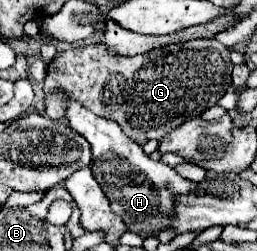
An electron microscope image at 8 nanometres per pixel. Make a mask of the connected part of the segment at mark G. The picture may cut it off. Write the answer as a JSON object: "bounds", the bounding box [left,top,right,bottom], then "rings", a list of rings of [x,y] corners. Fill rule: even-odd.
{"bounds":[43,39,233,145],"rings":[[[197,39],[187,45],[169,45],[135,57],[105,55],[105,51],[101,51],[101,45],[69,49],[59,53],[47,67],[43,87],[46,95],[46,114],[52,120],[64,117],[67,99],[71,97],[81,101],[95,115],[117,121],[125,135],[129,135],[129,139],[133,139],[139,145],[145,145],[149,139],[159,141],[171,129],[179,127],[187,119],[199,117],[203,111],[213,107],[227,91],[231,91],[231,69],[233,63],[229,59],[229,49],[215,39]],[[57,88],[62,89],[63,93],[51,93]]]}

